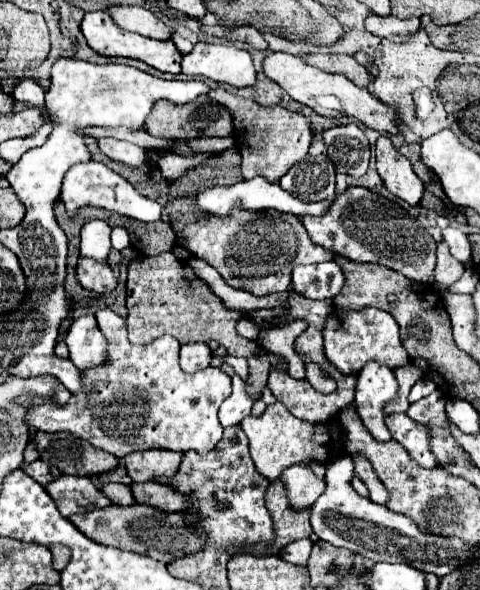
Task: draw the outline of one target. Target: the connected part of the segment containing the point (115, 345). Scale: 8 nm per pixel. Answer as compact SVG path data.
M108 308L96 310L98 328L108 338L108 362L104 368L86 370L86 394L72 396L66 406L58 406L54 400L34 398L30 400L32 412L28 414L28 426L42 430L42 432L70 432L96 448L102 448L118 458L146 448L166 448L166 450L194 450L198 454L208 454L216 442L222 438L222 426L218 422L218 408L230 396L232 382L230 376L224 374L220 368L204 368L194 374L186 374L178 364L178 350L180 344L174 336L160 336L146 346L134 346L128 342L126 320L114 314Z

